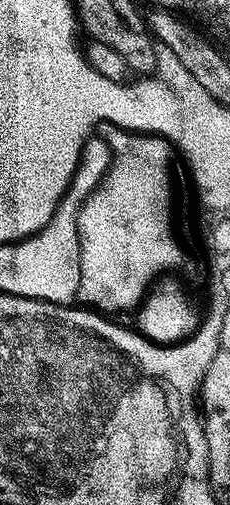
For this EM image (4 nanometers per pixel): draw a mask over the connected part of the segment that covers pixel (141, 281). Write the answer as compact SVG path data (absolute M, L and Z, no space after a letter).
M113 124L100 125L99 131L113 140L117 148L117 172L109 176L109 184L89 200L85 216L81 216L81 236L85 236L85 300L101 304L101 308L121 308L121 304L133 304L145 288L145 280L161 268L161 264L173 264L177 260L177 248L169 240L169 232L175 227L173 221L173 156L175 149L164 136L126 132Z

